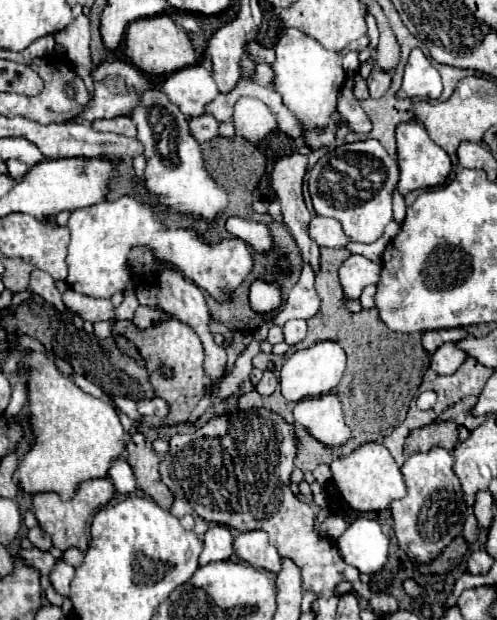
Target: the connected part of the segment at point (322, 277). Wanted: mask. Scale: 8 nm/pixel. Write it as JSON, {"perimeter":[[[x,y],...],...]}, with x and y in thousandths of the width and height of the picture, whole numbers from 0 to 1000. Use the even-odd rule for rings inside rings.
{"perimeter":[[[644,400],[648,432],[644,432],[644,442],[636,445],[636,468],[648,484],[648,494],[644,494],[644,503],[620,516],[620,542],[608,552],[600,552],[592,561],[596,565],[624,561],[628,555],[648,552],[648,548],[680,552],[692,561],[700,587],[696,587],[688,616],[672,626],[672,635],[688,648],[696,684],[708,694],[708,710],[700,710],[688,719],[672,719],[672,723],[648,719],[648,713],[640,713],[616,690],[596,687],[600,684],[592,681],[588,669],[594,648],[577,648],[563,635],[563,629],[555,629],[543,639],[525,639],[509,629],[481,640],[477,656],[467,663],[497,663],[531,655],[531,658],[559,665],[579,682],[592,685],[596,706],[604,710],[596,755],[604,755],[608,761],[632,758],[644,745],[664,748],[668,742],[684,735],[700,735],[712,723],[736,713],[765,713],[773,703],[781,703],[797,687],[813,681],[829,639],[841,629],[849,606],[865,590],[865,571],[845,555],[845,542],[849,542],[845,535],[801,539],[801,535],[781,532],[761,513],[761,500],[753,497],[748,500],[732,497],[720,506],[708,506],[704,500],[692,497],[692,474],[688,474],[688,461],[680,452],[680,432],[700,413],[704,406],[692,400],[680,400],[680,403]],[[606,695],[614,695],[616,700],[598,700]]]}

